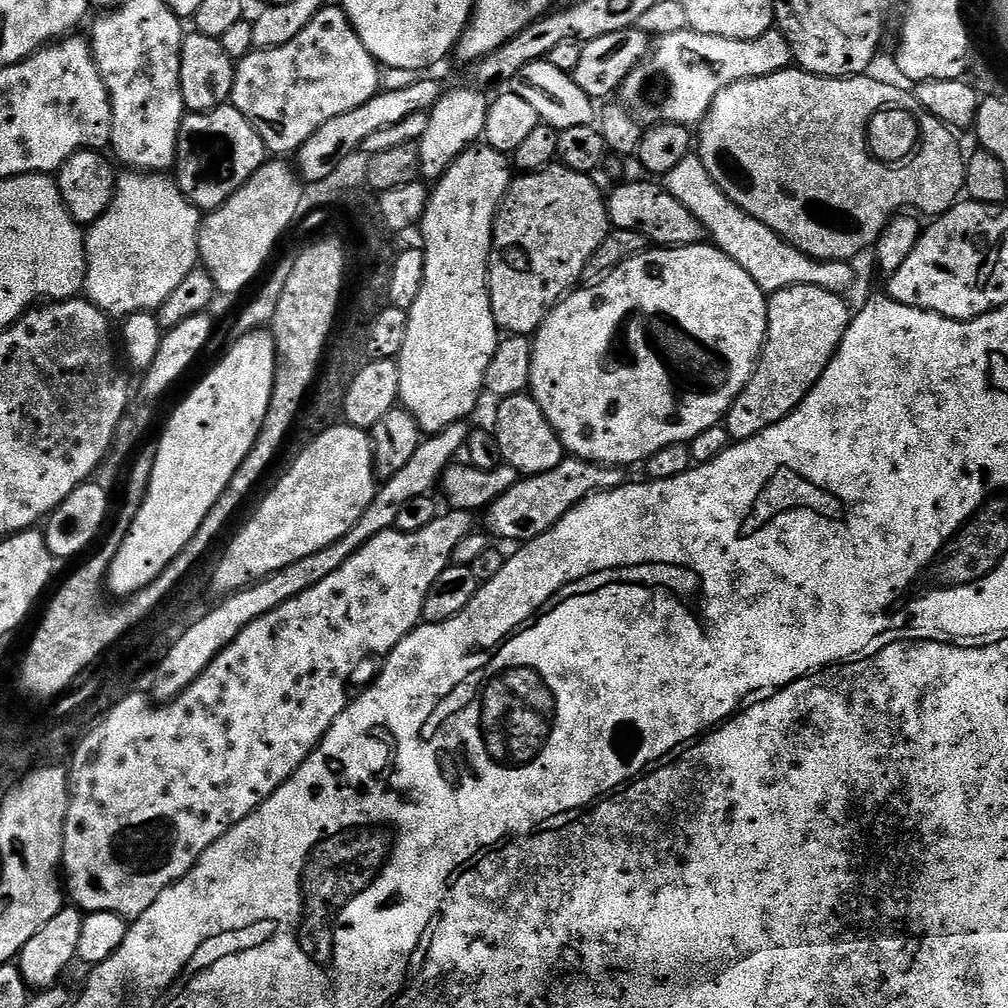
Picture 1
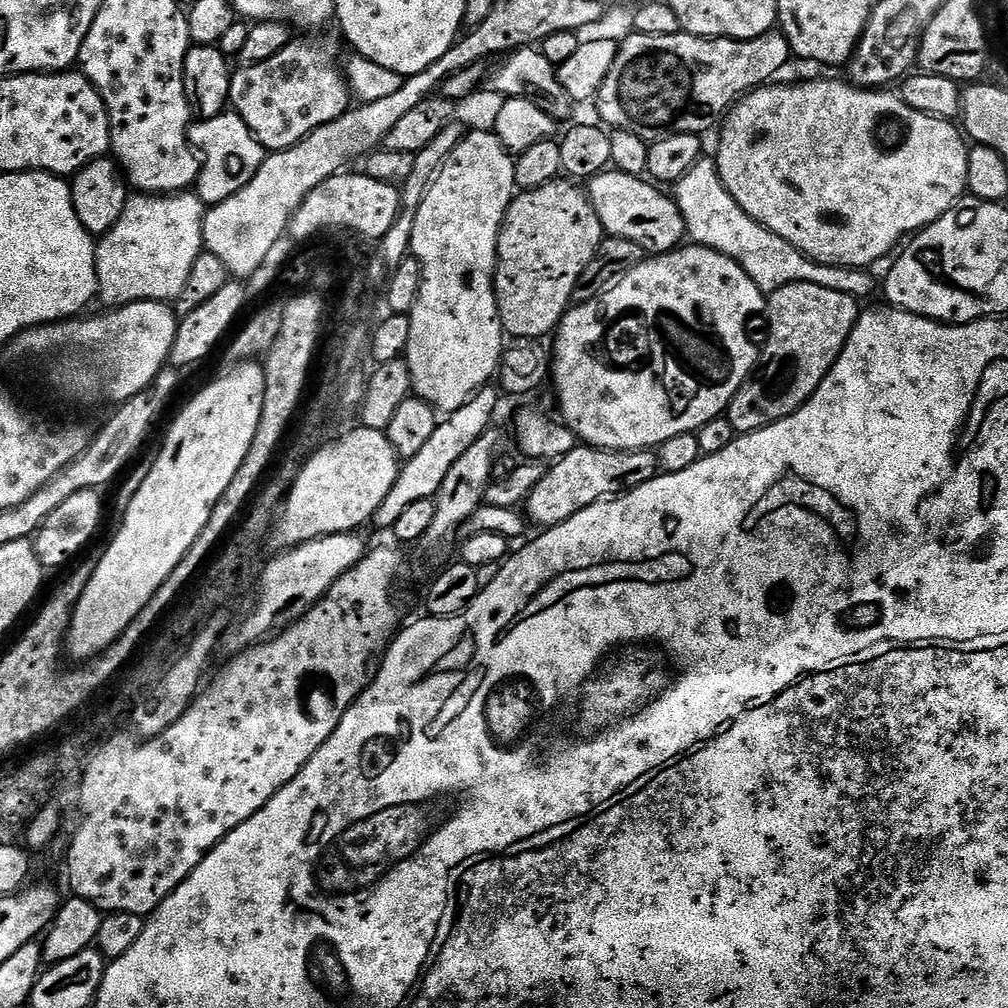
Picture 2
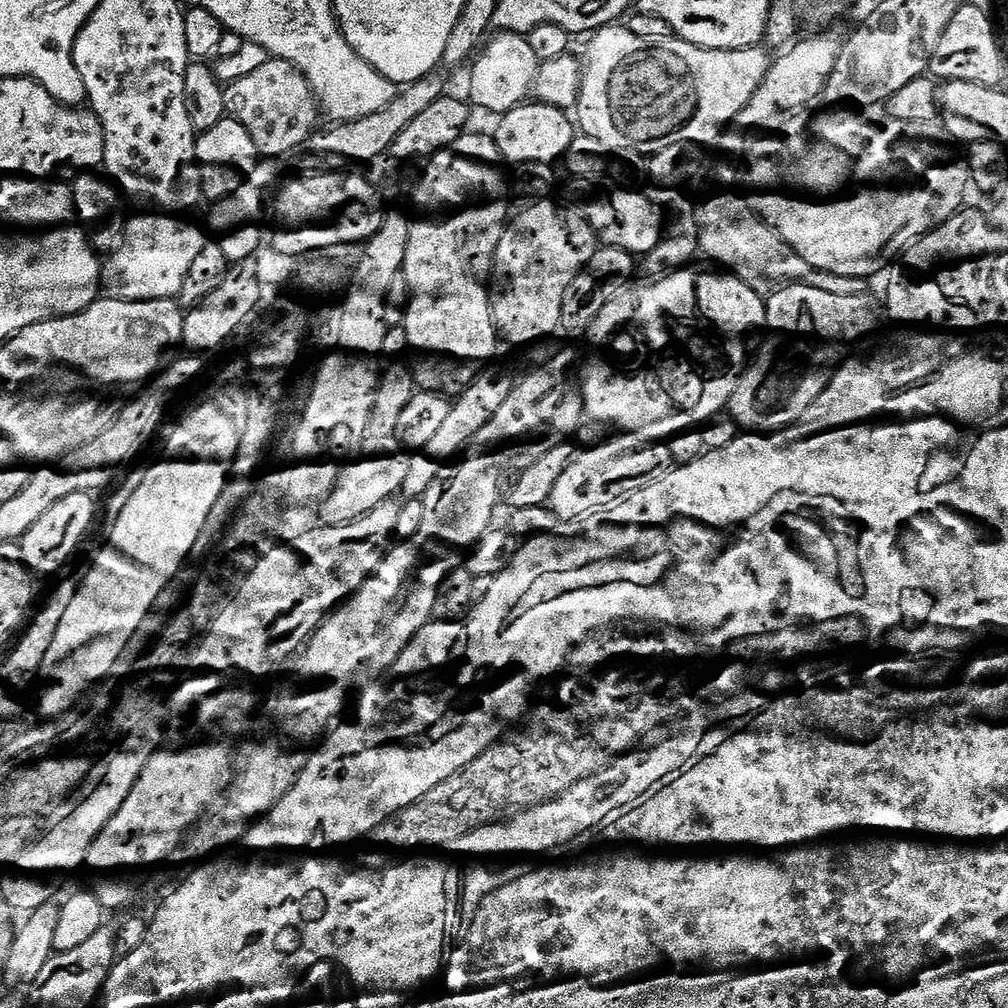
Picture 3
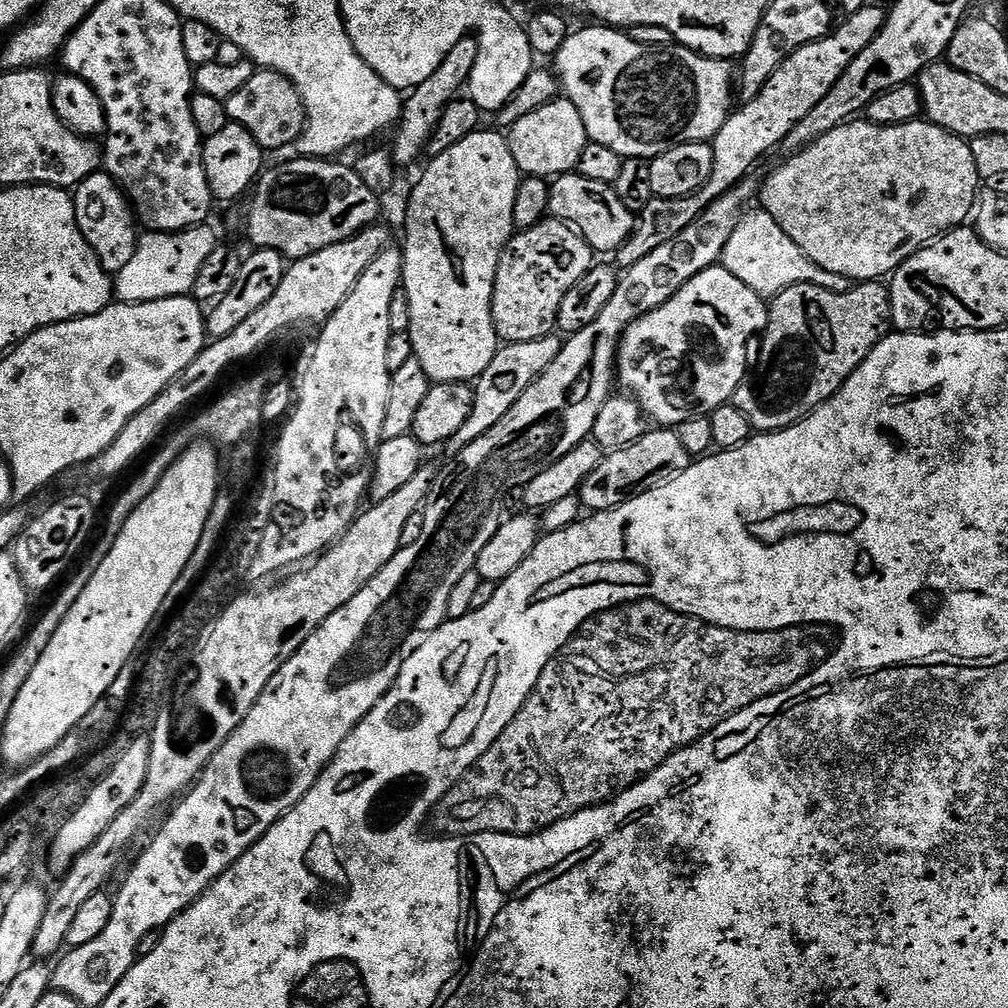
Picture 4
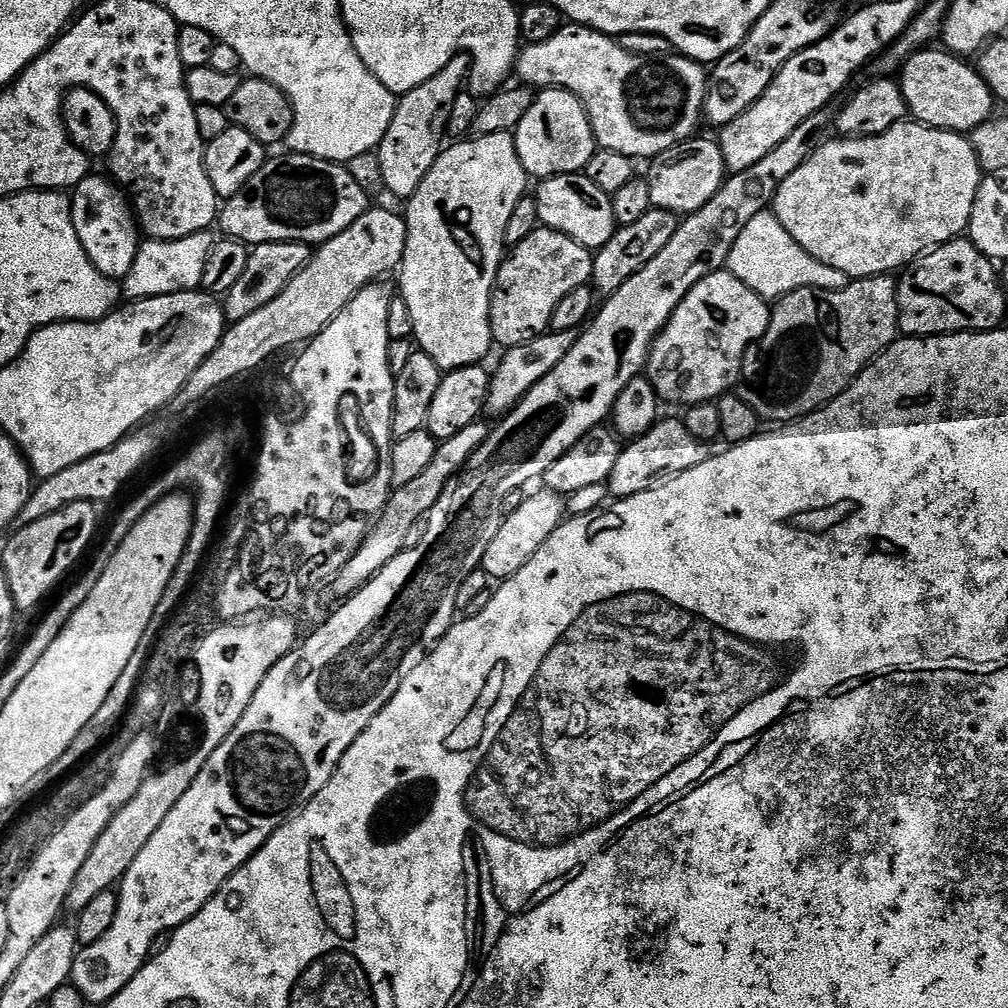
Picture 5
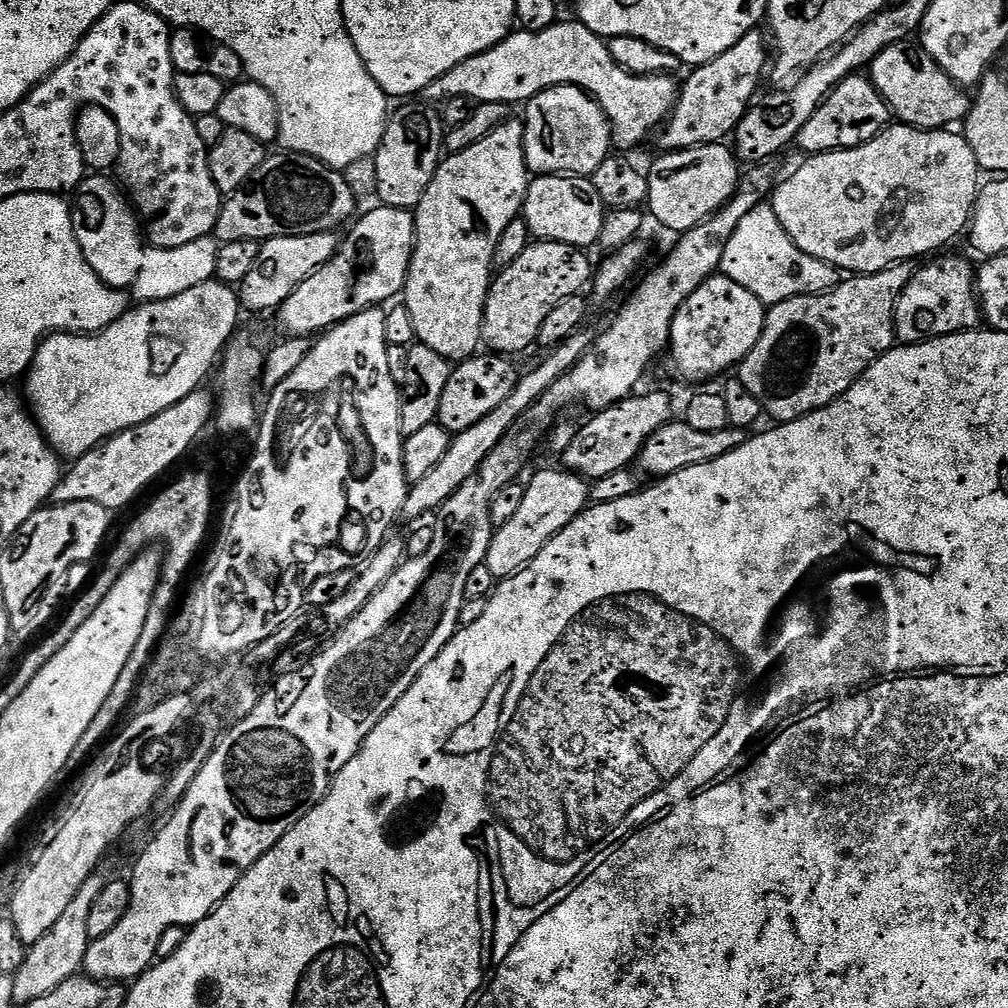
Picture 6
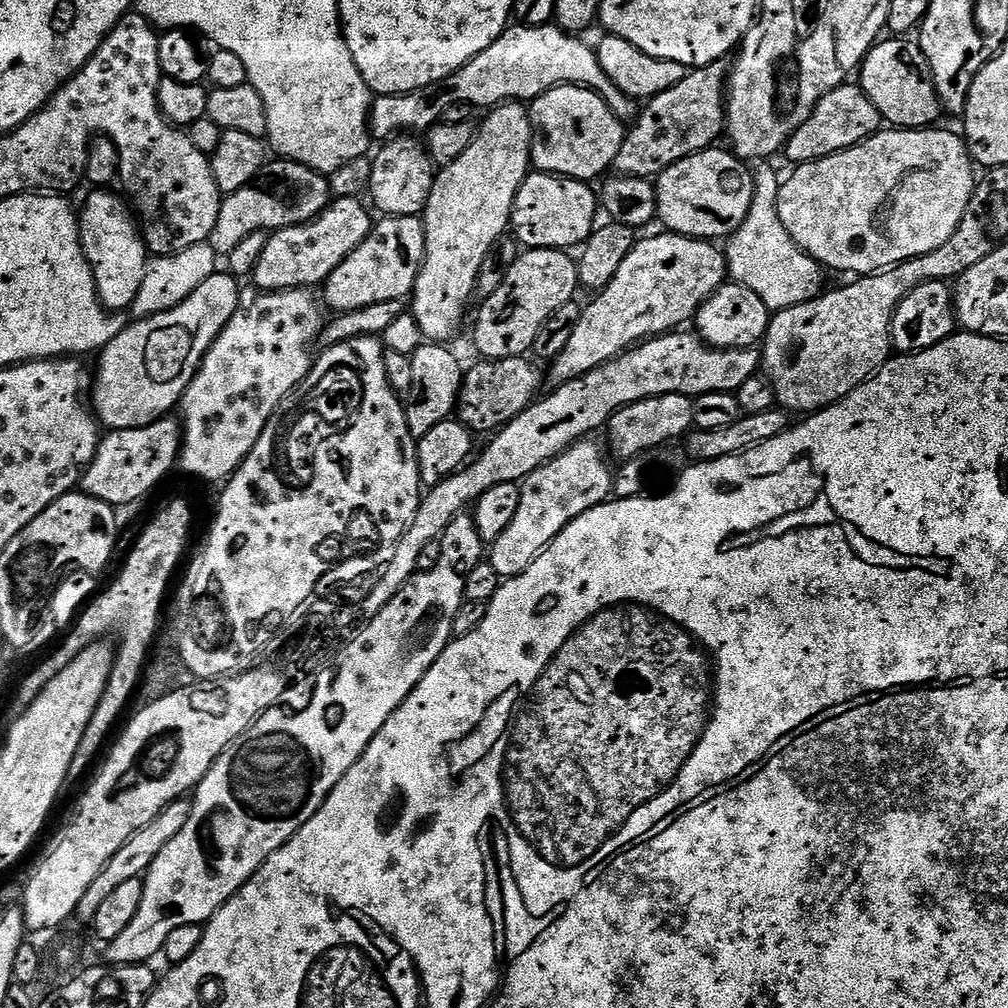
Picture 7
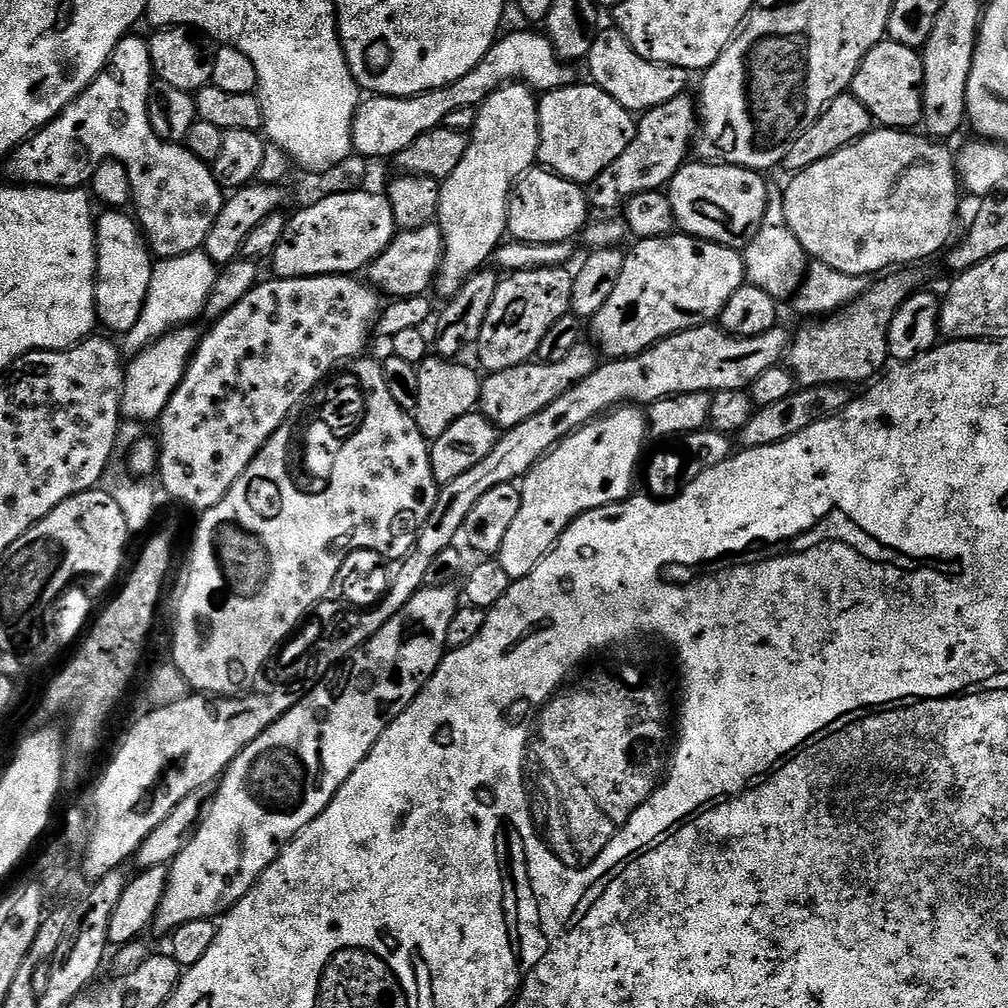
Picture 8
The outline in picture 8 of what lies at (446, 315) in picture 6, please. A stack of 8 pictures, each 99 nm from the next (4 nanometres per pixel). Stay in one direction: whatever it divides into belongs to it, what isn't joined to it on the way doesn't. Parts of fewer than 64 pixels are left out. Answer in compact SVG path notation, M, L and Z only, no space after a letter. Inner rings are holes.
M513 82L489 94L476 113L476 125L471 130L468 149L466 154L462 154L462 162L458 162L454 174L450 174L450 178L440 184L440 205L436 215L444 239L444 257L440 263L440 271L436 274L434 288L444 298L455 296L456 291L474 273L493 259L508 231L508 196L520 177L533 171L539 154L540 106L537 93L526 84Z

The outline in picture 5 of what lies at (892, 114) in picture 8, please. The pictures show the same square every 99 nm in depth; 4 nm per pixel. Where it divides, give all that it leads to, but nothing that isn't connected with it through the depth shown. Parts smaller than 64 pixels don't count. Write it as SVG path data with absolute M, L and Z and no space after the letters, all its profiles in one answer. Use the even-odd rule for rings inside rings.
M947 50L913 52L898 72L898 83L908 103L911 119L928 128L970 134L984 120L994 115L994 97L979 71L967 59L952 55Z

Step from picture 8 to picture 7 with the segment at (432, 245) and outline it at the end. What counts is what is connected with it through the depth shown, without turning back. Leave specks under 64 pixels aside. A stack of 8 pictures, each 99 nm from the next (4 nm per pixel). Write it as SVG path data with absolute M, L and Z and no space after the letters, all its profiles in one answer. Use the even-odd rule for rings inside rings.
M384 216L377 219L372 227L372 233L330 274L322 285L322 300L333 313L353 312L362 310L366 306L374 306L378 302L394 302L395 300L407 301L416 288L416 279L426 254L426 234L424 221L420 216Z

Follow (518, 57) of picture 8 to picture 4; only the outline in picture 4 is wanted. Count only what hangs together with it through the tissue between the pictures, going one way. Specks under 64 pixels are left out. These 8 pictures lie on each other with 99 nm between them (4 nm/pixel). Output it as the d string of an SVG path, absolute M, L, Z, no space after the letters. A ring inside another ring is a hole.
M611 26L592 27L596 28L584 28L581 32L573 31L569 34L566 42L562 42L562 50L558 50L554 57L554 72L558 77L559 87L563 95L578 110L578 114L582 114L582 122L586 126L591 143L607 146L609 150L614 150L614 154L622 158L651 158L660 156L668 148L679 144L711 142L718 134L718 130L722 130L722 126L727 122L734 108L734 103L732 104L732 96L734 100L734 64L732 60L716 60L712 56L701 56L699 52L684 48L675 42L662 46L646 46L642 42L634 42L634 38L630 38L627 31L617 30Z

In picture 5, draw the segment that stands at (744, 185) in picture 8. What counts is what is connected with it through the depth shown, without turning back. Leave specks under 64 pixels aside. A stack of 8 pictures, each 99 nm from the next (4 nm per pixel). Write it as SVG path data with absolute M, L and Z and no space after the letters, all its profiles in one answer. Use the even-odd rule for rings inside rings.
M693 138L675 144L670 150L651 157L646 173L650 186L652 207L670 210L677 214L691 214L702 210L714 194L718 194L726 179L726 169L722 150L715 139L700 140Z

